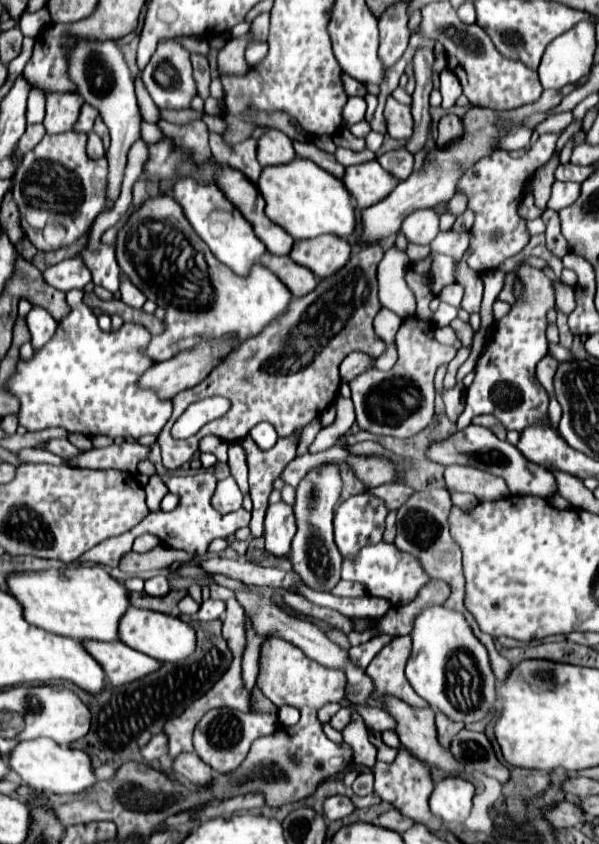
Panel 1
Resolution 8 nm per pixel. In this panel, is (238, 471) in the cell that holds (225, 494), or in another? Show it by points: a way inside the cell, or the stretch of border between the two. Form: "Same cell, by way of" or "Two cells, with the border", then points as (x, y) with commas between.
Two cells, with the border (230, 475), (235, 479), (235, 482), (237, 482), (239, 488), (241, 489), (241, 492), (244, 495)

